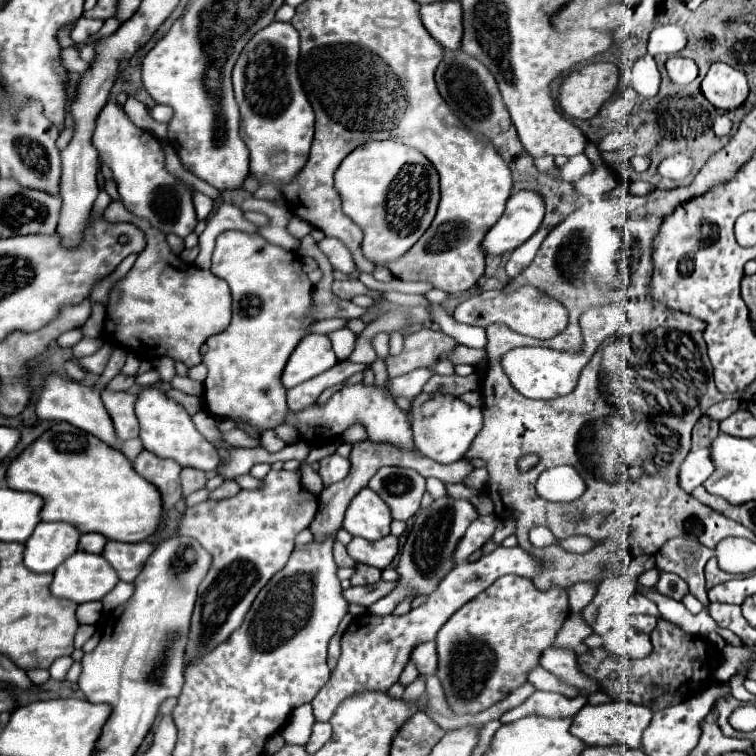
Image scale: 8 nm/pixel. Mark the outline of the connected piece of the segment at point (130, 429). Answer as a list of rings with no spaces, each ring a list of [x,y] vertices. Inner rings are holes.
[[[103,389],[101,399],[103,399],[105,409],[111,415],[117,439],[127,441],[127,439],[137,437],[139,435],[139,425],[137,425],[137,417],[135,417],[135,399],[137,399],[137,395],[127,393],[127,391]]]

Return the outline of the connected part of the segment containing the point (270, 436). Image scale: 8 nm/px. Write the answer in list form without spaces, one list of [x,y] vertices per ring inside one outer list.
[[[265,431],[263,437],[261,437],[261,441],[263,441],[263,447],[265,447],[267,451],[279,451],[279,449],[285,447],[285,441],[279,439],[279,437],[275,435],[275,431]]]

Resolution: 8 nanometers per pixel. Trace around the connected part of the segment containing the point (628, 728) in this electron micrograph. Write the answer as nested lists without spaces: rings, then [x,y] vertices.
[[[609,701],[601,705],[585,705],[575,717],[571,725],[571,733],[579,737],[589,747],[611,747],[621,745],[627,749],[641,747],[641,735],[651,723],[653,711],[647,705],[637,705],[631,701]]]

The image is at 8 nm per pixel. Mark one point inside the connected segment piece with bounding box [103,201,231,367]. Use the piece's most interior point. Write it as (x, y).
(163, 307)

